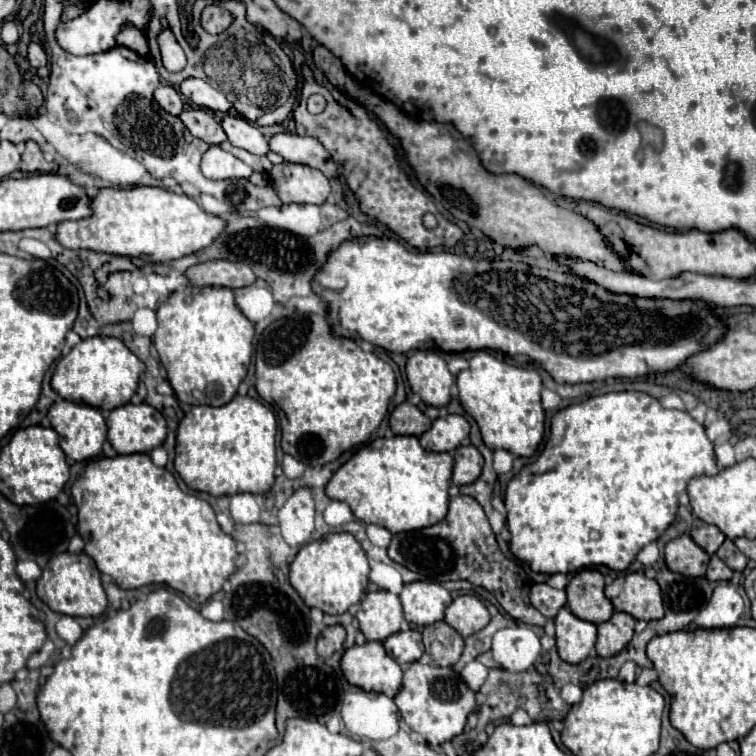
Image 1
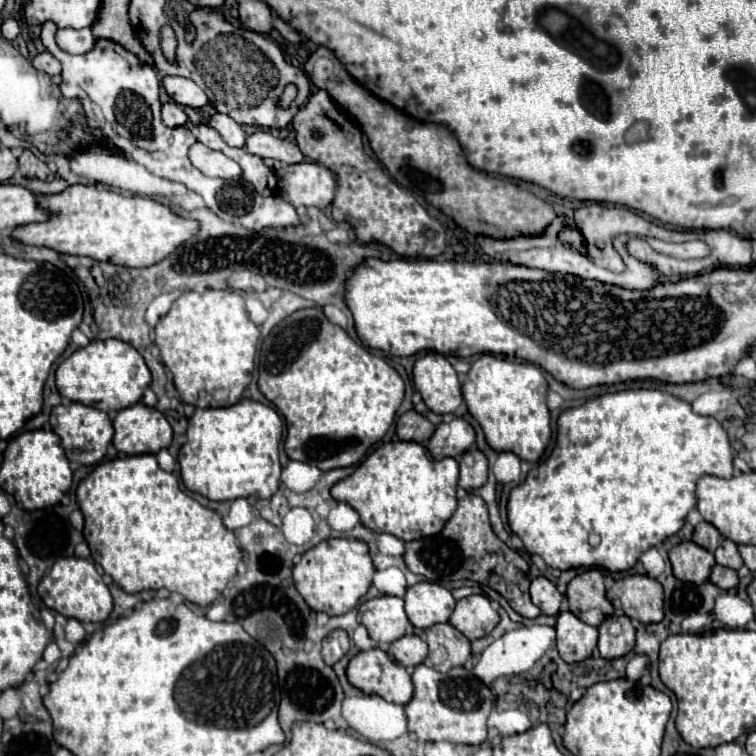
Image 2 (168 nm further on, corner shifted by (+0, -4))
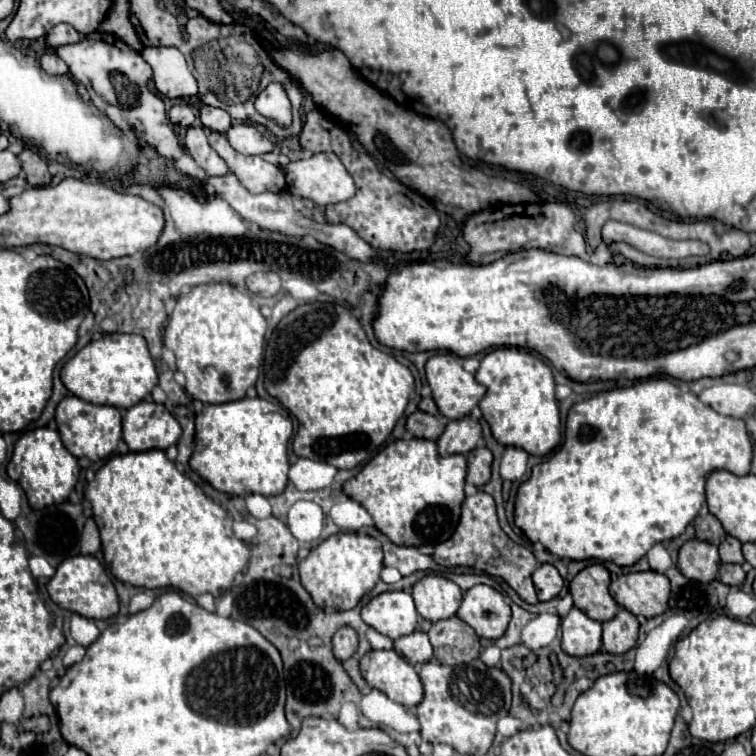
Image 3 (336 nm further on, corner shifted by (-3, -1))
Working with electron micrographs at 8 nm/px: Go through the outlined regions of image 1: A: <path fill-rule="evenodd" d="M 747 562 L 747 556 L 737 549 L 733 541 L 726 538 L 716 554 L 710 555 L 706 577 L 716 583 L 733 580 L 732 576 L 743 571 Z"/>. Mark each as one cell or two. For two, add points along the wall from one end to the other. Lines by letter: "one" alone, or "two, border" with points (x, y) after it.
A: two, border (715, 555), (726, 563), (736, 572)

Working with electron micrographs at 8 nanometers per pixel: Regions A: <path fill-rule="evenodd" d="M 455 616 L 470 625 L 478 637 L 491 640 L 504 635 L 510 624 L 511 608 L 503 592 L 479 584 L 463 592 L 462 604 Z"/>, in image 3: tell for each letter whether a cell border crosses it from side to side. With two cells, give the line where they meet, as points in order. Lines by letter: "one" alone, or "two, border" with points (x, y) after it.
A: one

